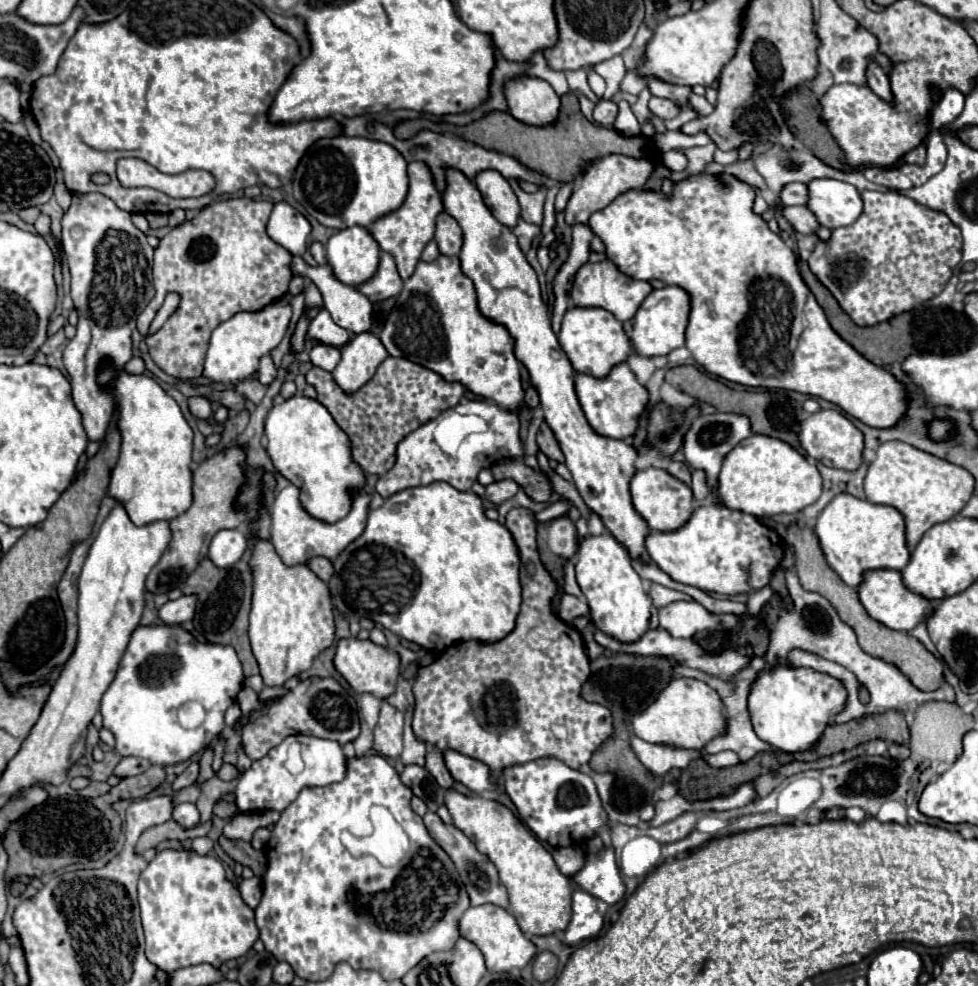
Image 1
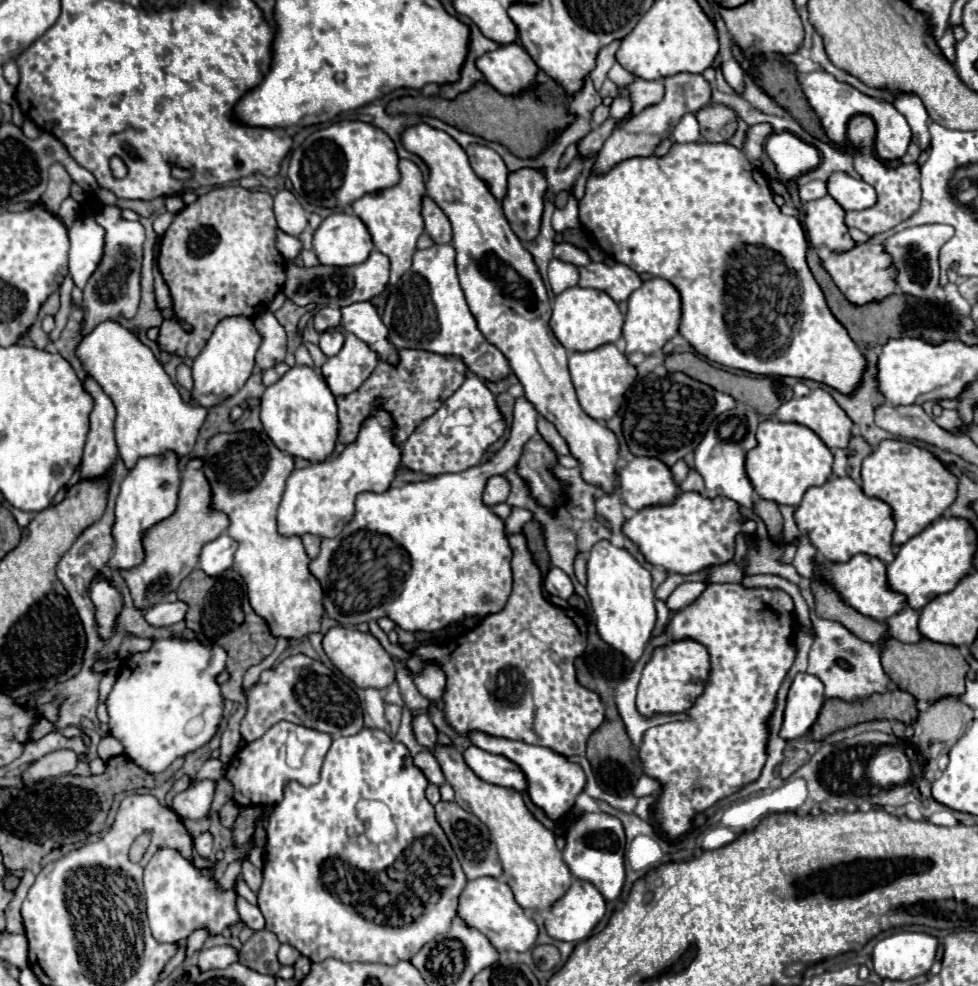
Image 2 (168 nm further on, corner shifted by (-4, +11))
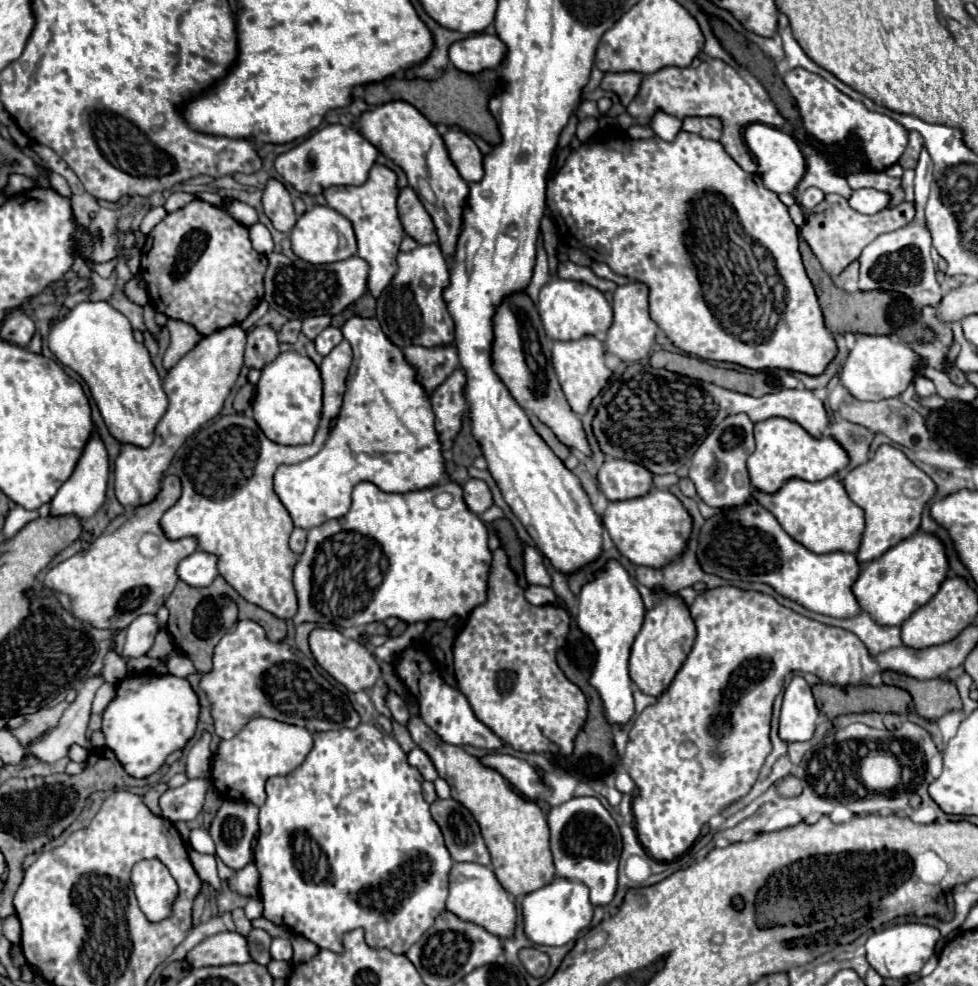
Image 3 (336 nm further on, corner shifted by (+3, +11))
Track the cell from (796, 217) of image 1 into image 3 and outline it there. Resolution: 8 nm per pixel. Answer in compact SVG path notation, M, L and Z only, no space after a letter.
M827 194L825 200L817 208L813 208L813 212L807 212L807 220L805 226L801 228L801 236L807 240L813 254L819 258L823 270L829 276L839 276L851 262L855 262L861 256L863 248L869 242L873 242L879 234L899 230L911 224L913 218L915 218L915 202L901 202L893 208L885 208L873 216L867 216L853 210L843 196Z

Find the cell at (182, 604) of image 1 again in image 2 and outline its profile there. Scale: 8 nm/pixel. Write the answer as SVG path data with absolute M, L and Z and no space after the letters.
M182 600L176 602L160 602L156 606L152 606L144 616L152 626L172 626L180 620L184 620L188 606Z

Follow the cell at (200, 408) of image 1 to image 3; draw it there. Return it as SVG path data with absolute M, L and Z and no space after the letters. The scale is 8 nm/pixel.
M169 320L167 330L171 334L171 344L163 356L163 366L171 368L173 364L177 364L177 360L181 360L181 356L193 350L201 342L203 336L193 326L179 320Z

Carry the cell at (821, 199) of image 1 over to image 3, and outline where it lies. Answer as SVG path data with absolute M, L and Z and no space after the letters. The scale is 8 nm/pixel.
M863 188L863 190L855 190L849 204L861 212L861 214L877 214L881 210L885 210L891 202L891 194L889 192L881 192L881 190L873 190L873 188Z

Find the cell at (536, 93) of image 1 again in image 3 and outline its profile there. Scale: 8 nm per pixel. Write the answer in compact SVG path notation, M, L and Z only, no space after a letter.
M473 34L449 46L449 60L455 68L475 74L483 68L497 68L505 56L505 44L495 34Z

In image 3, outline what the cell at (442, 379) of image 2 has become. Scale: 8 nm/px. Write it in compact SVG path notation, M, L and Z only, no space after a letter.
M453 344L433 348L407 346L403 352L405 358L417 368L417 380L421 380L427 394L431 394L433 388L437 388L437 384L441 384L441 380L445 380L445 376L449 376L449 372L453 372L459 364L457 348L453 348Z

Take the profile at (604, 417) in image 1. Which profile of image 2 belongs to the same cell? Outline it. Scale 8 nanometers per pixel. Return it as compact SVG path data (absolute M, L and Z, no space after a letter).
M604 344L592 352L572 352L568 358L572 382L584 412L600 422L608 422L618 414L624 402L626 390L638 378L638 372L632 364L628 364L626 354L622 354L614 344Z

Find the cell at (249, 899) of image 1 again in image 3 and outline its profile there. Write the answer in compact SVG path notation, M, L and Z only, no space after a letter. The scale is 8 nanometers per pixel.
M225 800L211 822L209 834L215 842L217 856L233 870L241 870L251 862L251 842L259 832L255 804Z

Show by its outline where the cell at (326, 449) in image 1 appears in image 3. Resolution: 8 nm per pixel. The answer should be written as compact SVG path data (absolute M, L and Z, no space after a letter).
M281 352L273 362L261 368L261 378L255 386L253 414L259 428L269 436L269 440L285 446L309 444L315 436L321 404L323 404L323 382L319 368L309 356L297 352Z

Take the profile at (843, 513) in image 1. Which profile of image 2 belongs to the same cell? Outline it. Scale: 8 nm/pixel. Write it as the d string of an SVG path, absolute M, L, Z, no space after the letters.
M832 478L824 486L810 488L804 494L804 500L796 510L796 522L798 522L800 532L806 534L812 540L816 550L828 562L844 564L856 554L868 554L868 556L876 556L882 562L890 564L896 556L896 550L894 550L894 544L892 544L892 532L894 532L894 512L892 512L892 508L884 500L866 496L862 492L862 488L852 478Z

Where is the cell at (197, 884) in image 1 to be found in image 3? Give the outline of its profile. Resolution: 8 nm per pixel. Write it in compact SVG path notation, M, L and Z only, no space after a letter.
M141 860L131 868L131 884L141 910L151 922L169 916L177 896L177 884L159 860Z

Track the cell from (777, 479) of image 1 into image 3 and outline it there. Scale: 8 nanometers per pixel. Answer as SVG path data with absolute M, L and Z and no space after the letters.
M769 418L757 422L755 440L757 440L757 448L747 458L747 470L751 476L751 484L767 494L777 492L783 486L783 482L789 478L803 478L809 482L817 482L837 474L849 464L849 456L845 448L835 438L831 436L813 438L797 422L791 422L787 418Z

